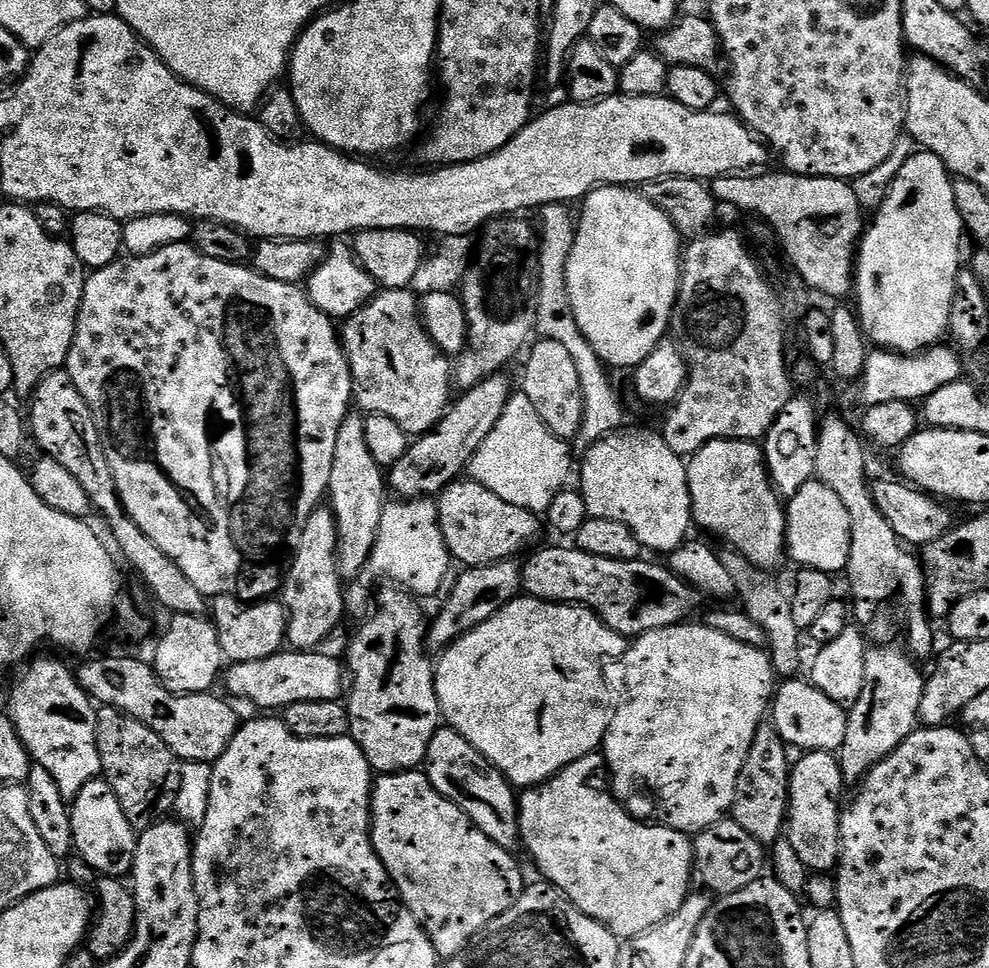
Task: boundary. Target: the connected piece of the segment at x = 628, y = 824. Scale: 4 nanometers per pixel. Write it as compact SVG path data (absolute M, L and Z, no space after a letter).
M599 751L586 754L586 758L578 758L578 762L570 762L557 776L552 776L544 781L543 784L537 784L535 788L526 788L519 793L518 803L520 806L520 844L528 847L528 852L532 855L532 860L536 863L536 868L541 872L543 879L547 883L554 885L559 892L564 892L566 898L575 908L582 910L590 918L597 920L602 926L606 926L621 941L632 939L632 937L649 932L654 926L658 926L682 902L688 895L694 884L694 873L692 870L692 840L685 833L674 830L673 828L663 828L661 824L649 824L642 820L635 820L629 812L625 812L620 807L619 800L612 795L611 791L604 792L600 787L606 784L606 765L603 755Z

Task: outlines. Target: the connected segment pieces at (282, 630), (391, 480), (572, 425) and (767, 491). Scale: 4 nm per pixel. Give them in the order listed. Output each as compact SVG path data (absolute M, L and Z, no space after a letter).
M235 595L215 597L210 604L210 619L216 625L220 645L225 657L229 661L241 664L242 662L254 662L255 660L265 660L273 656L275 652L281 651L285 647L288 634L288 618L284 610L283 603L272 600L264 600L261 604L252 604L249 608L244 608L240 612L240 604L236 601Z
M496 373L470 391L461 393L439 423L409 445L406 454L388 470L386 476L389 489L393 489L399 499L433 497L465 471L468 461L505 412L505 406L512 395L510 382L506 377L505 373Z
M543 338L535 342L537 344L533 343L526 352L528 361L524 364L522 391L526 398L530 398L534 414L538 414L542 422L546 422L546 426L558 439L575 441L583 420L583 394L574 360L559 342Z
M715 440L687 461L692 518L713 532L727 547L741 552L754 566L772 570L786 556L786 508L774 491L759 443L751 440Z

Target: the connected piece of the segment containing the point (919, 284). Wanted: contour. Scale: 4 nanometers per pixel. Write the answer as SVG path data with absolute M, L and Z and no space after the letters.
M916 150L890 182L886 198L875 209L876 216L865 227L854 261L854 312L865 337L877 349L911 354L939 345L949 331L955 280L962 268L960 239L965 239L964 223L954 206L948 167L932 152Z

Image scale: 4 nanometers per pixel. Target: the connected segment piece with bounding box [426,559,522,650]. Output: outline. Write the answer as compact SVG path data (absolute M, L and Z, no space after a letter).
M515 559L499 560L497 564L483 564L477 568L465 567L464 573L456 580L452 593L444 600L440 613L431 617L426 628L426 644L429 649L443 650L449 648L458 638L470 630L482 626L502 606L517 599L522 592L522 568Z

